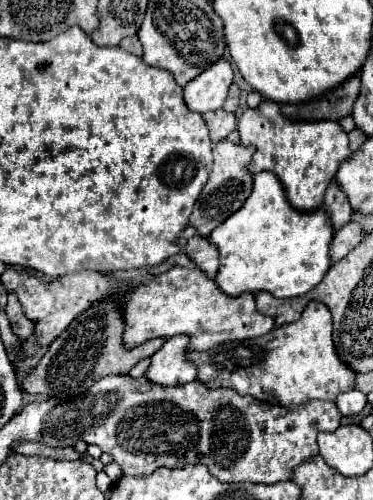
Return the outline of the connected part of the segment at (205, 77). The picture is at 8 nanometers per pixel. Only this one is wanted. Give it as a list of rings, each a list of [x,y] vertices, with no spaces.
[[[219,59],[199,77],[183,87],[185,103],[195,113],[207,113],[221,109],[227,97],[227,91],[233,83],[233,69],[225,59]]]

